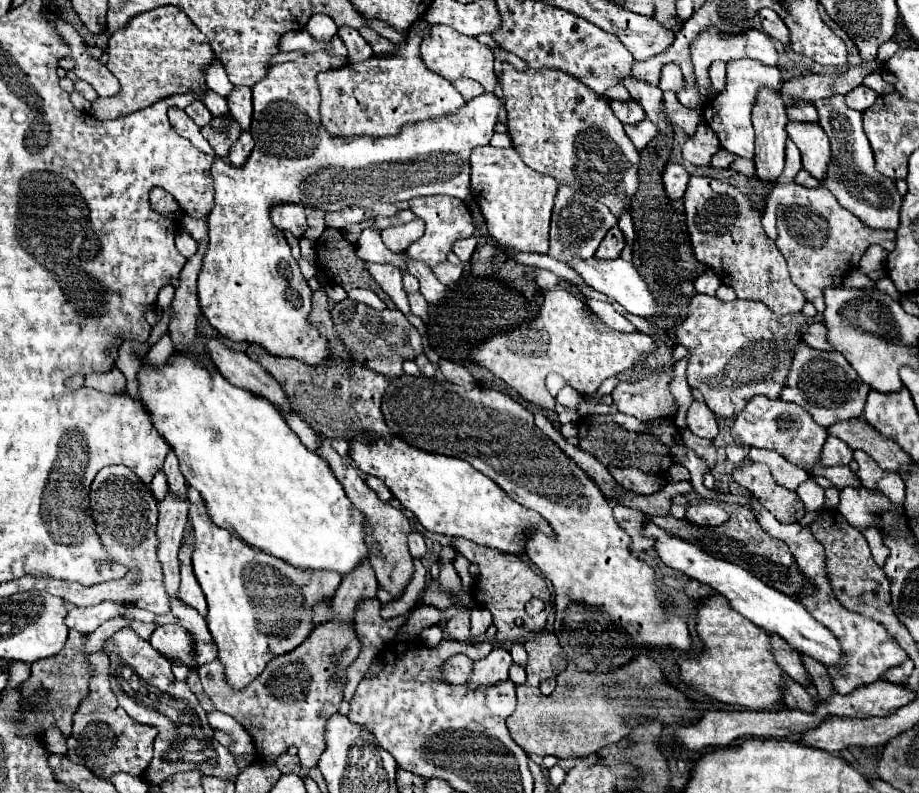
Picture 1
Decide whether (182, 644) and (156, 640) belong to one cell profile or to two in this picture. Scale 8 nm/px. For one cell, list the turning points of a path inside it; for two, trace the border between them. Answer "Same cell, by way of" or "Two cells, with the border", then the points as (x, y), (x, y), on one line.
Same cell, by way of (169, 644)

